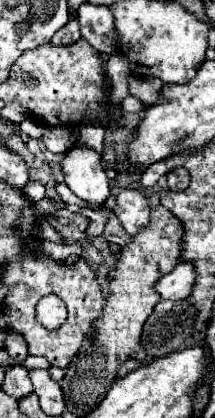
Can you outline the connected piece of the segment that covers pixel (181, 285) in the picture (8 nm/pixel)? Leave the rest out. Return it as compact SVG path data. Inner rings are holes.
M181 260L171 274L165 274L161 282L157 282L157 292L163 300L183 300L191 296L191 290L195 286L197 272L193 262Z

